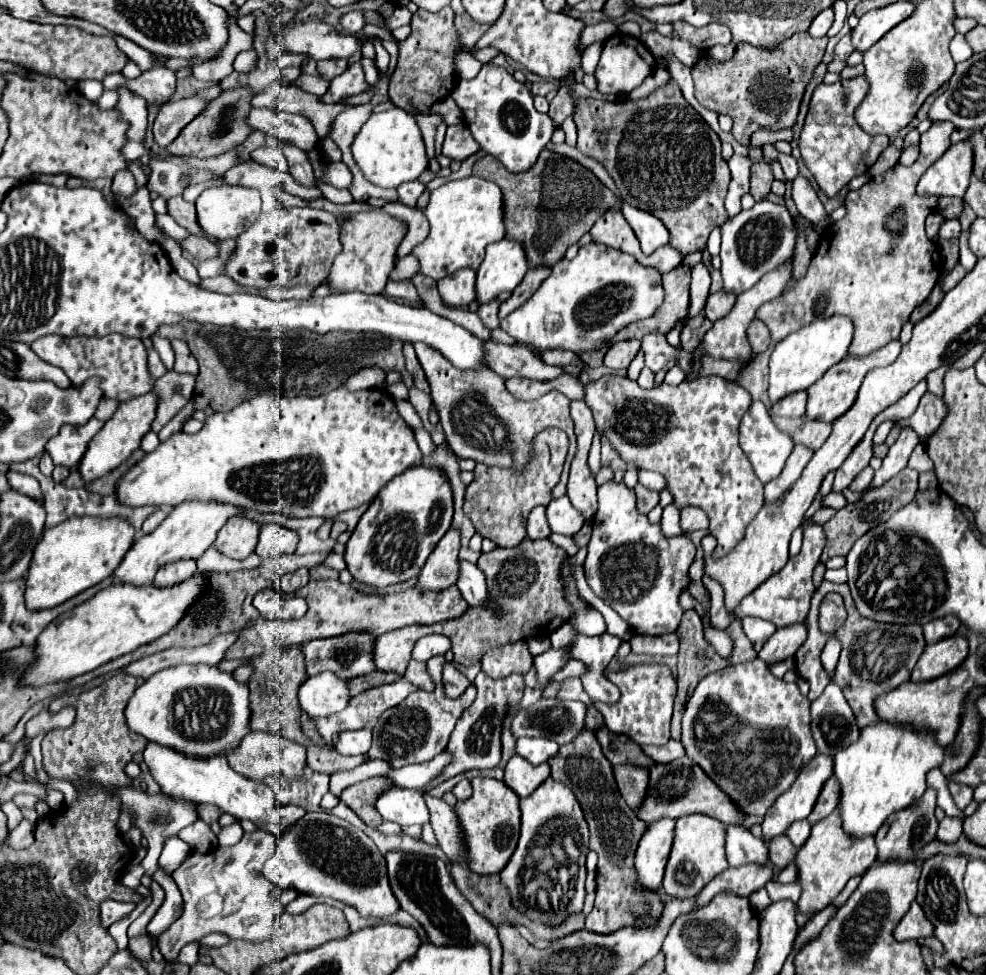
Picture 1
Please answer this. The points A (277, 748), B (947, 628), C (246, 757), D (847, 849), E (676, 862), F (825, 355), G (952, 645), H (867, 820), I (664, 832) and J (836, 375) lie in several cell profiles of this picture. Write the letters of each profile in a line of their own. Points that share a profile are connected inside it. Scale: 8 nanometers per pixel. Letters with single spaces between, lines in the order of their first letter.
A C
B
D
E
F
G
H
I
J

